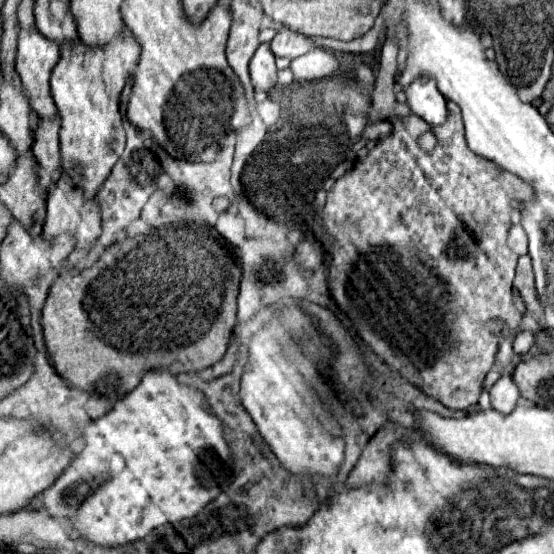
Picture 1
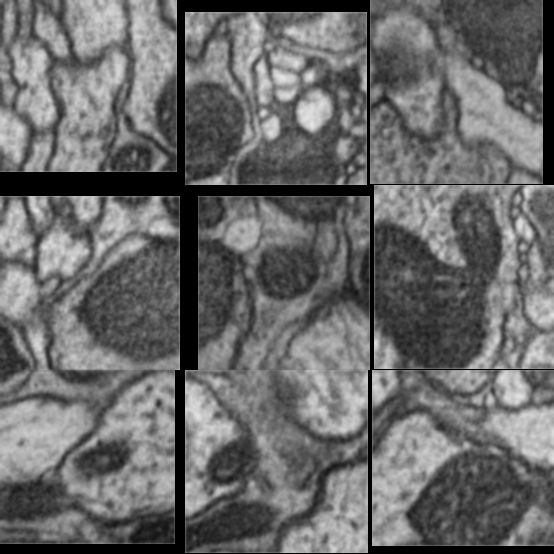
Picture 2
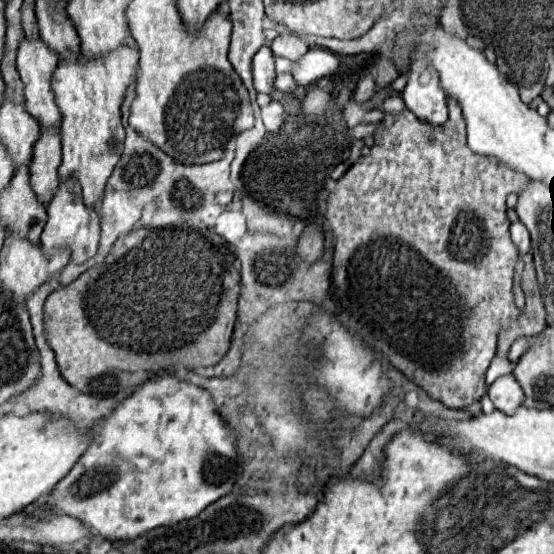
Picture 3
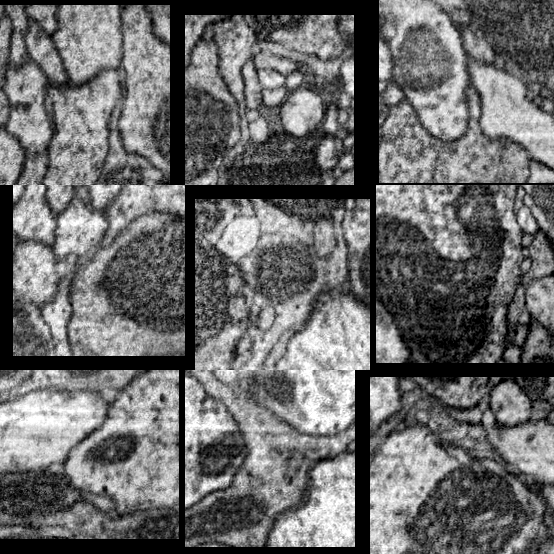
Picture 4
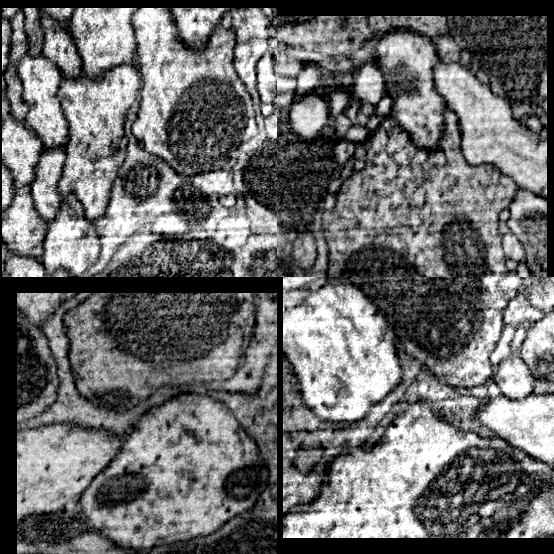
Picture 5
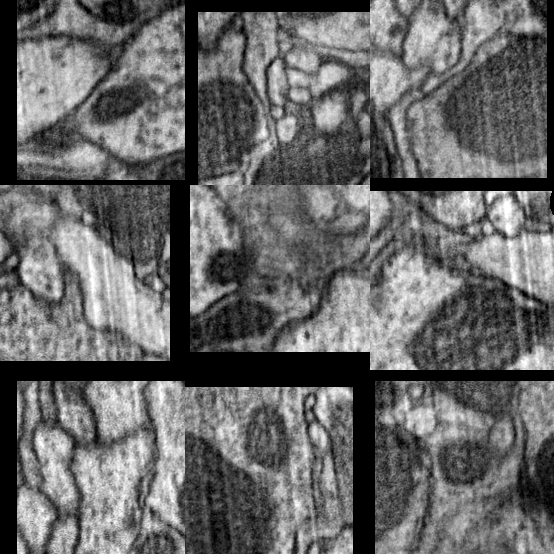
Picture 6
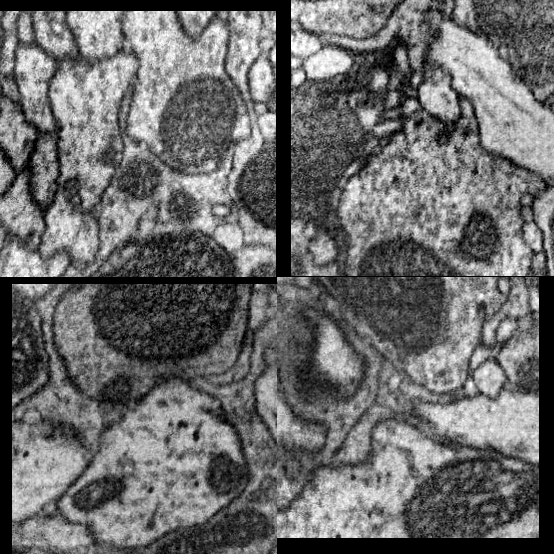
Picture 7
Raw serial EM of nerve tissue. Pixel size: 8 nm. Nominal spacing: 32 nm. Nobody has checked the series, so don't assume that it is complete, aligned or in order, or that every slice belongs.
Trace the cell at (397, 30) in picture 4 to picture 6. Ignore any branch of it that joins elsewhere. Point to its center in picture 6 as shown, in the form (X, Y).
(41, 272)

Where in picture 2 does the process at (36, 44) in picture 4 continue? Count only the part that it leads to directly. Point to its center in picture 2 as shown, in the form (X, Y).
(48, 26)

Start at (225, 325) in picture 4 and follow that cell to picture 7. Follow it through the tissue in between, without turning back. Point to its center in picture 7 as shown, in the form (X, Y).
(178, 305)

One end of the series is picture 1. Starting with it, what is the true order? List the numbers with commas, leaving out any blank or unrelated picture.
1, 7, 3, 6, 5, 2, 4

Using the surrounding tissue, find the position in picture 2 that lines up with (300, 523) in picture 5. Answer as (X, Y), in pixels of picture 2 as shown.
(294, 537)

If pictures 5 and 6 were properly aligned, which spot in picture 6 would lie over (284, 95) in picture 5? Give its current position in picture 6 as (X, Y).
(304, 92)

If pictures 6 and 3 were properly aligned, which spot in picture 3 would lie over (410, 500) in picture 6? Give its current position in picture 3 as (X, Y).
(220, 304)

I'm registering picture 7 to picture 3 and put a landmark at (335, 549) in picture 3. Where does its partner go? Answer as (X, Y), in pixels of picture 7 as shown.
(319, 533)

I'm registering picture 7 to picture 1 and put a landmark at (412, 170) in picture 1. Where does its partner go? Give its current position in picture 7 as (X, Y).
(425, 168)

